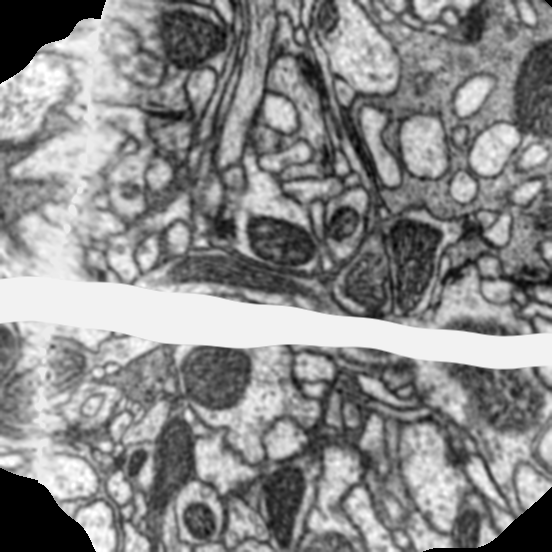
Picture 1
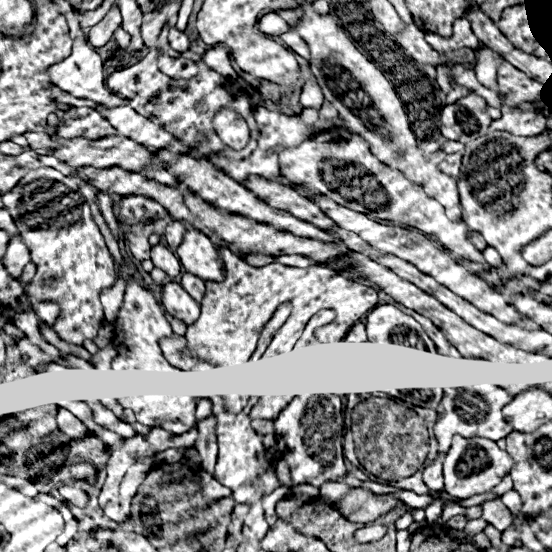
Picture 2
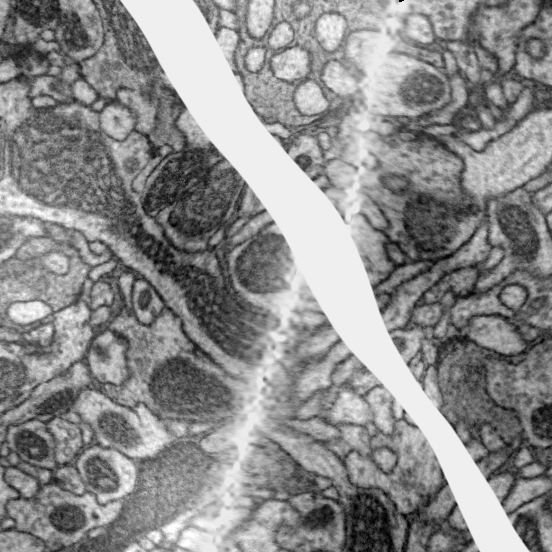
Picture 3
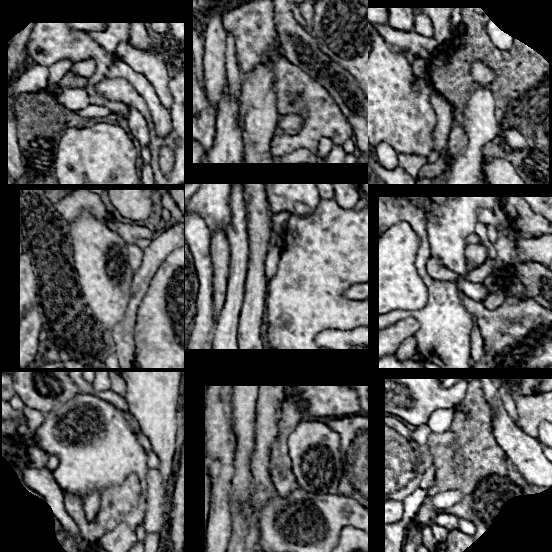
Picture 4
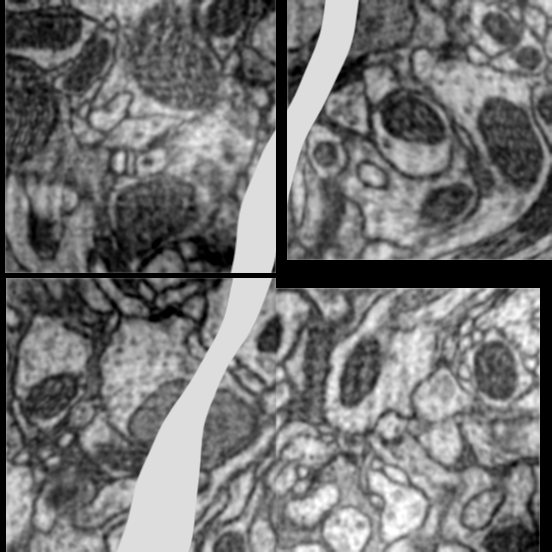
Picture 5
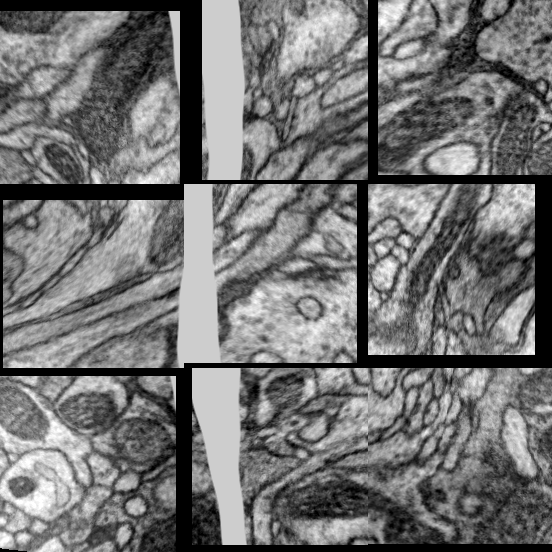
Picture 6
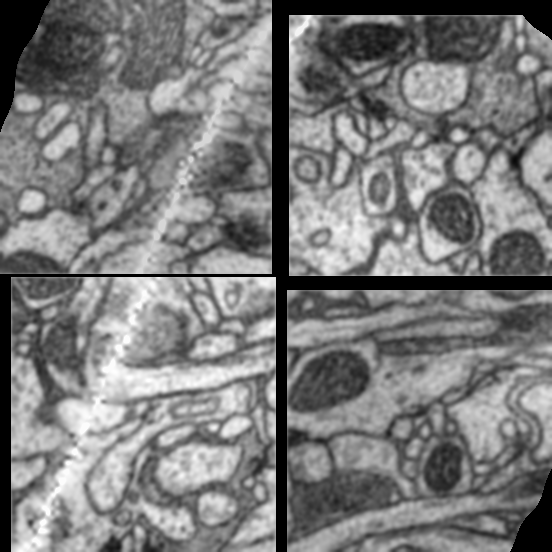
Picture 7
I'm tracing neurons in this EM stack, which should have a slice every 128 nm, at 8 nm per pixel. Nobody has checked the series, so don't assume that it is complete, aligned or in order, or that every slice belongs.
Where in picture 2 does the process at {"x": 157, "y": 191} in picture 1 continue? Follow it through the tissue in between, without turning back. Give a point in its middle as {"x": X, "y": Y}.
{"x": 180, "y": 40}

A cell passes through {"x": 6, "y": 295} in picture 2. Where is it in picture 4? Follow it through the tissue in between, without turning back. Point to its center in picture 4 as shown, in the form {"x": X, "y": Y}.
{"x": 423, "y": 26}

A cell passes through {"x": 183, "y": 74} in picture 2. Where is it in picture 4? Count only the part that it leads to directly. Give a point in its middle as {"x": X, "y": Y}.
{"x": 52, "y": 39}

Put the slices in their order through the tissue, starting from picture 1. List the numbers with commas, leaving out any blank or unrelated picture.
1, 3, 5, 7, 6, 4, 2

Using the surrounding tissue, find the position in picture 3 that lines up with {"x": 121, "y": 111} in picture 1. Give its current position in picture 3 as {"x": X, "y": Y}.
{"x": 476, "y": 326}

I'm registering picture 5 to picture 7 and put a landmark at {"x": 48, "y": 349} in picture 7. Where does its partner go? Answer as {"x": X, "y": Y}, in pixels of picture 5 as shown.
{"x": 86, "y": 451}

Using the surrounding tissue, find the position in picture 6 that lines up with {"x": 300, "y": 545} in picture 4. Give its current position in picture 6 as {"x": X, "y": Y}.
{"x": 11, "y": 431}

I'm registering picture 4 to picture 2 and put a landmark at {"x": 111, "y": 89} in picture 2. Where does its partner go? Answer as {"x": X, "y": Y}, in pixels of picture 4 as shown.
{"x": 203, "y": 23}

